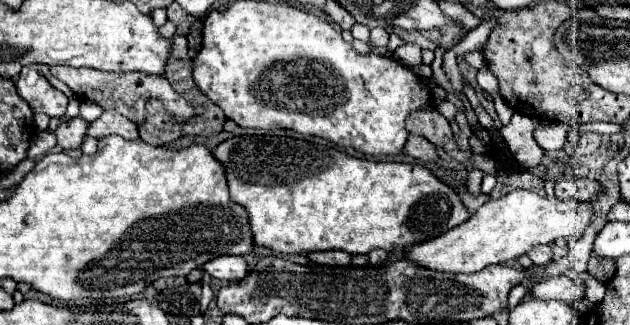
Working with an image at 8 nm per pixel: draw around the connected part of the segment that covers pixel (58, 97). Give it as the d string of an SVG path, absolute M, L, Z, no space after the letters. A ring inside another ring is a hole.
M24 66L20 70L18 80L16 80L18 94L30 104L30 108L34 112L62 118L66 112L66 106L68 106L68 98L60 90L56 90L40 72L28 72L28 70L36 70L36 66ZM28 82L32 82L32 84L28 84Z

